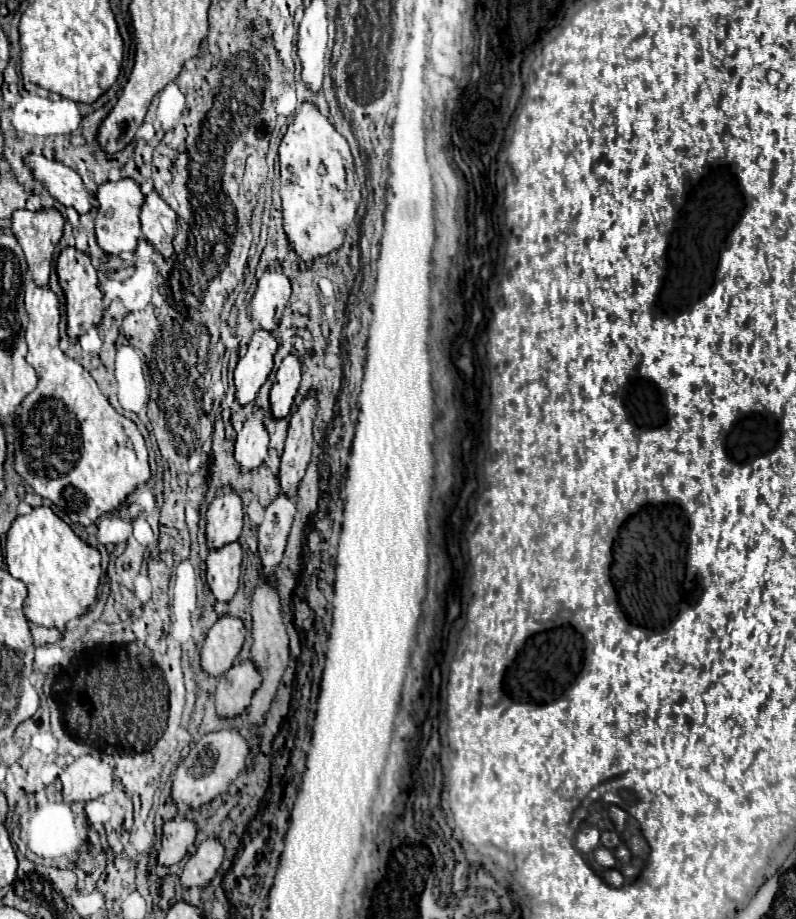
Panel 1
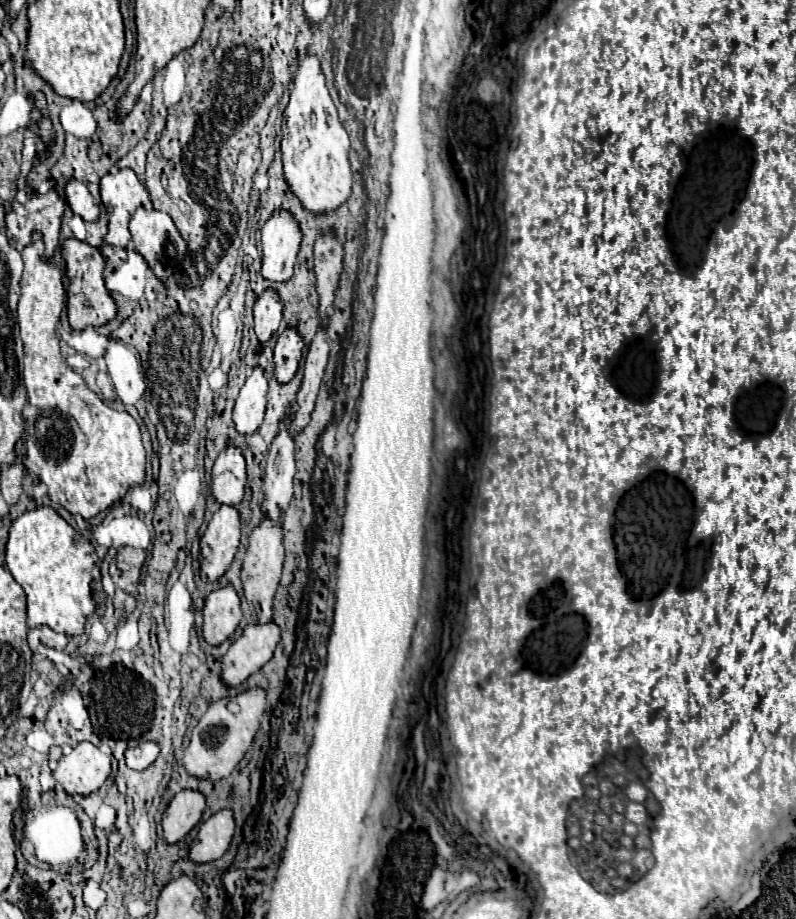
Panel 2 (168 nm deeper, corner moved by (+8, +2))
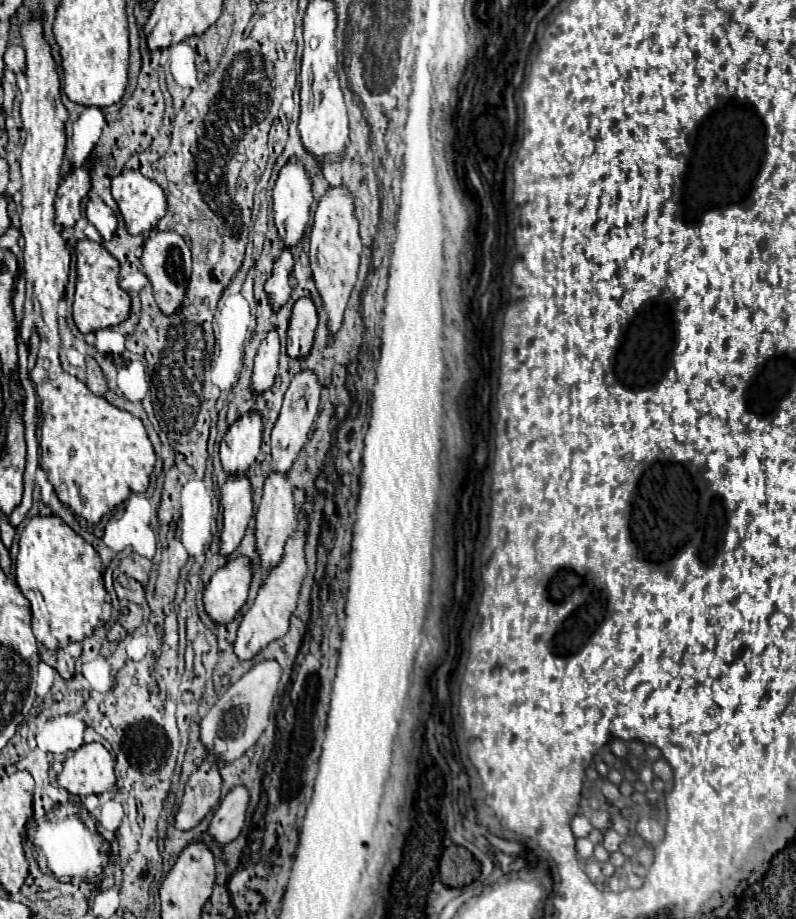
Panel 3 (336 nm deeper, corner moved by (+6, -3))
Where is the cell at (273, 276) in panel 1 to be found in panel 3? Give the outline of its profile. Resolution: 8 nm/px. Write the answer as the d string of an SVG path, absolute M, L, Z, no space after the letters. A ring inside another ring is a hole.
M296 159L282 167L272 191L272 199L274 225L278 231L280 245L282 249L294 249L304 237L312 205L310 181Z

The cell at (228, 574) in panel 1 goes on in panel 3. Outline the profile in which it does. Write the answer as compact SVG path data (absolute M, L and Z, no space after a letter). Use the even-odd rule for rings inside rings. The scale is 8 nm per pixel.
M228 477L222 485L224 527L220 533L220 555L230 555L240 545L252 517L252 495L248 477Z

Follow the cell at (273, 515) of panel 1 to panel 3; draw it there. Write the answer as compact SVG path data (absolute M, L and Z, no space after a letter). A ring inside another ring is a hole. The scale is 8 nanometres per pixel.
M300 371L292 379L292 383L284 395L284 405L280 409L280 417L272 429L270 447L272 447L272 471L274 473L282 473L282 475L290 473L300 449L306 443L306 435L314 423L314 417L318 413L318 401L320 401L320 385L316 381L316 375L312 371Z

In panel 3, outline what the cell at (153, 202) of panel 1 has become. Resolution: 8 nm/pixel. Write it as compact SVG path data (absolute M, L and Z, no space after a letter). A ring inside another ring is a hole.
M152 231L152 235L146 237L146 241L144 241L144 251L142 251L140 261L142 261L146 277L152 283L154 299L156 299L160 311L164 315L172 315L184 299L186 283L190 277L190 265L192 265L190 247L182 239L182 235L178 235L176 231Z

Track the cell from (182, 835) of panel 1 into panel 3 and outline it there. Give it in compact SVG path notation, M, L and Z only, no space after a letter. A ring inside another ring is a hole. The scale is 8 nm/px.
M206 757L204 763L190 775L180 809L174 817L174 827L178 831L188 831L196 827L214 805L220 801L220 773L214 757Z

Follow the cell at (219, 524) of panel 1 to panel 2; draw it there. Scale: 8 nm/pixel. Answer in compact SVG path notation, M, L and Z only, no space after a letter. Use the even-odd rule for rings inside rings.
M226 446L212 468L212 494L220 504L238 506L244 496L246 462L242 450L236 446Z

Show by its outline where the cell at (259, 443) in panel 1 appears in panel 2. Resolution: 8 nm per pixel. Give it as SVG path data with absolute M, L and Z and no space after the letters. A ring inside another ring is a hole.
M256 366L250 376L246 378L234 406L234 426L242 434L254 434L262 420L266 408L266 392L268 392L268 378L260 366Z

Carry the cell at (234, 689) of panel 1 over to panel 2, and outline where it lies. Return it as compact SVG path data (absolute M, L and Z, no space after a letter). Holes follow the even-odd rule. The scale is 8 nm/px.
M274 620L266 624L248 624L222 658L222 682L228 686L242 684L272 658L278 642L280 630Z

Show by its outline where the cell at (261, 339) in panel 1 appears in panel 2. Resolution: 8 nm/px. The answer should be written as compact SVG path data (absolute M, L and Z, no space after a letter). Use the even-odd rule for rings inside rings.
M266 288L254 304L254 330L260 342L266 342L280 326L282 300L276 288Z

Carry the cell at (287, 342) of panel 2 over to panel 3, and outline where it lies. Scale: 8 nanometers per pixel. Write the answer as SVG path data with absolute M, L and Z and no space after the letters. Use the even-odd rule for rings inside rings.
M306 297L298 299L292 309L290 327L288 327L288 339L286 339L288 357L304 359L310 353L316 325L318 325L318 315L314 303Z

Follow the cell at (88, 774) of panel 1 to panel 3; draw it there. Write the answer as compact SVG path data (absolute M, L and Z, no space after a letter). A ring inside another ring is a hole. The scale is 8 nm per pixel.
M86 743L64 761L58 785L78 797L106 793L116 785L114 757L100 743Z

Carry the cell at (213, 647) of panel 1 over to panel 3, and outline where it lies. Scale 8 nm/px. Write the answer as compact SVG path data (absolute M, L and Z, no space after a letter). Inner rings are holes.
M246 557L228 561L226 567L218 569L204 589L204 609L216 625L234 621L248 597L250 587L250 565Z

